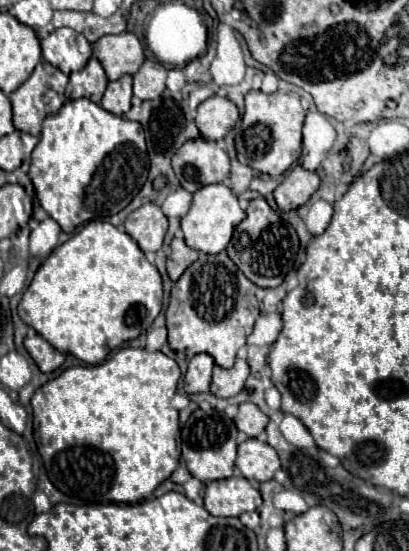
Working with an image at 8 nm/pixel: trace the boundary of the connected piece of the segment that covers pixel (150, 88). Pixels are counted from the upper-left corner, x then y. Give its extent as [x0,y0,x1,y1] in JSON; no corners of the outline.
[133,61,167,99]

